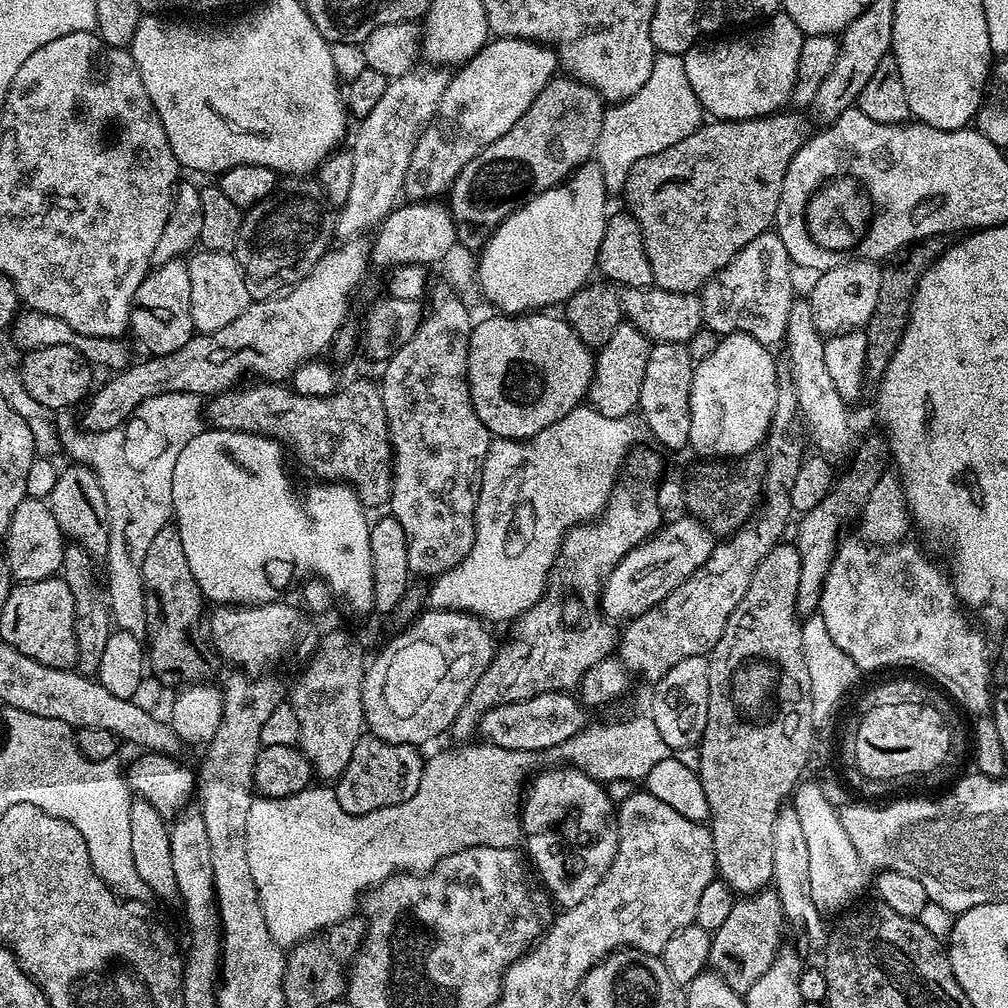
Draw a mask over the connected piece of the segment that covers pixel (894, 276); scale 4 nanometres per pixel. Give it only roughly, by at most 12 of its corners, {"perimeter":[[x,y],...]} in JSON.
{"perimeter":[[938,236],[897,251],[881,271],[866,326],[865,389],[902,342],[918,282],[945,247]]}

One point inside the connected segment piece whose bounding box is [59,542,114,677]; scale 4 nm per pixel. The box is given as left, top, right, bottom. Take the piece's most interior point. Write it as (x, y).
(94, 626)

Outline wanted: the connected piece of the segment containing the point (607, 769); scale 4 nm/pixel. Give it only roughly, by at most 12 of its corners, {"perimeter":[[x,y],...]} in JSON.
{"perimeter":[[651,715],[589,723],[553,761],[643,781],[670,750]]}

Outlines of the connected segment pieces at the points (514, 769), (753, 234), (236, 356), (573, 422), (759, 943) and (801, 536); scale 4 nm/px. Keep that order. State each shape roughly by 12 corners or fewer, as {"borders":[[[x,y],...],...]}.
{"borders":[[[535,752],[425,759],[365,816],[309,786],[253,799],[266,926],[298,944],[395,871],[517,847]],[[811,115],[704,122],[622,199],[655,287],[699,293],[775,225]],[[367,239],[321,255],[230,326],[149,355],[87,397],[114,430],[146,398],[284,382],[333,347]],[[591,406],[493,439],[427,607],[512,622],[637,447]],[[775,889],[737,899],[711,967],[744,995],[779,955]],[[883,435],[855,445],[852,469],[796,528],[797,613],[820,607],[844,523],[885,475]]]}

